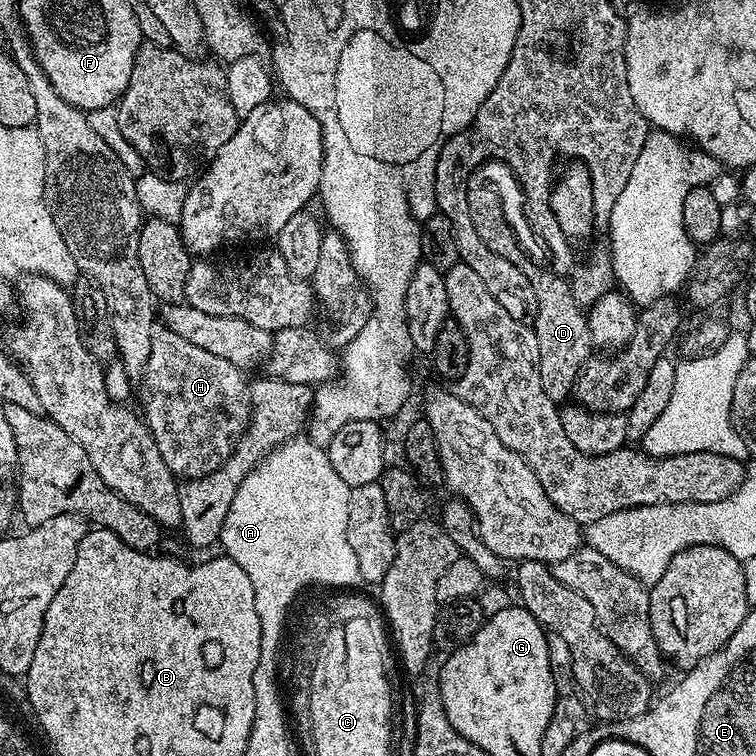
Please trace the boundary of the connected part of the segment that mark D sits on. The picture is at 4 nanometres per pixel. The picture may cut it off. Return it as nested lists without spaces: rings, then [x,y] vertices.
[[[479,178],[469,180],[466,206],[470,209],[470,222],[474,222],[474,230],[478,230],[478,238],[482,238],[482,242],[486,242],[486,246],[490,246],[494,254],[502,254],[506,262],[514,262],[514,266],[518,266],[518,270],[522,270],[522,274],[530,278],[536,299],[534,331],[538,338],[542,390],[546,390],[546,398],[557,402],[567,401],[573,395],[581,368],[588,363],[594,352],[585,309],[574,302],[572,285],[565,277],[563,280],[558,273],[543,268],[538,261],[528,257],[527,250],[520,245],[520,240],[504,213],[504,200],[494,185],[483,184]]]

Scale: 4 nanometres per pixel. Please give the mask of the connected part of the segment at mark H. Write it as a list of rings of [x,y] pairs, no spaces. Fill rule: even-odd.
[[[160,326],[153,331],[150,358],[142,377],[142,419],[158,446],[158,454],[162,454],[162,462],[166,462],[177,478],[196,480],[218,470],[218,466],[230,458],[240,435],[248,429],[248,422],[252,419],[250,380],[244,376],[247,375],[226,362],[226,358],[218,358],[218,354],[210,354],[210,350],[202,350],[202,346],[194,346],[194,342],[186,342],[186,338],[174,334],[174,330]]]

